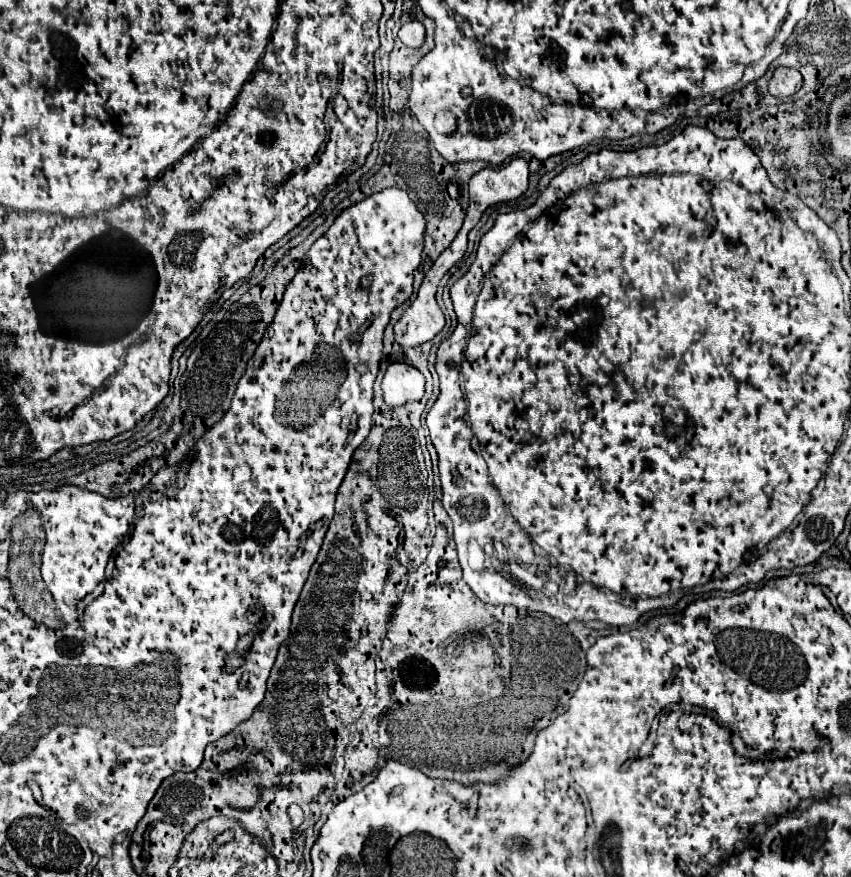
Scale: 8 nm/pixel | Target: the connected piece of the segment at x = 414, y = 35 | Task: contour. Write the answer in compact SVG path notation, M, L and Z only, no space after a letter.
M413 20L413 22L407 22L401 26L399 30L399 38L405 46L409 48L419 48L423 46L423 40L425 40L425 26L419 22L419 20Z

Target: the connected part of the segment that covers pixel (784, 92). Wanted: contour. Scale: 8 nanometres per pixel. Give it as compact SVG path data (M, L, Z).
M777 68L769 80L771 96L793 96L803 86L803 76L795 68Z

